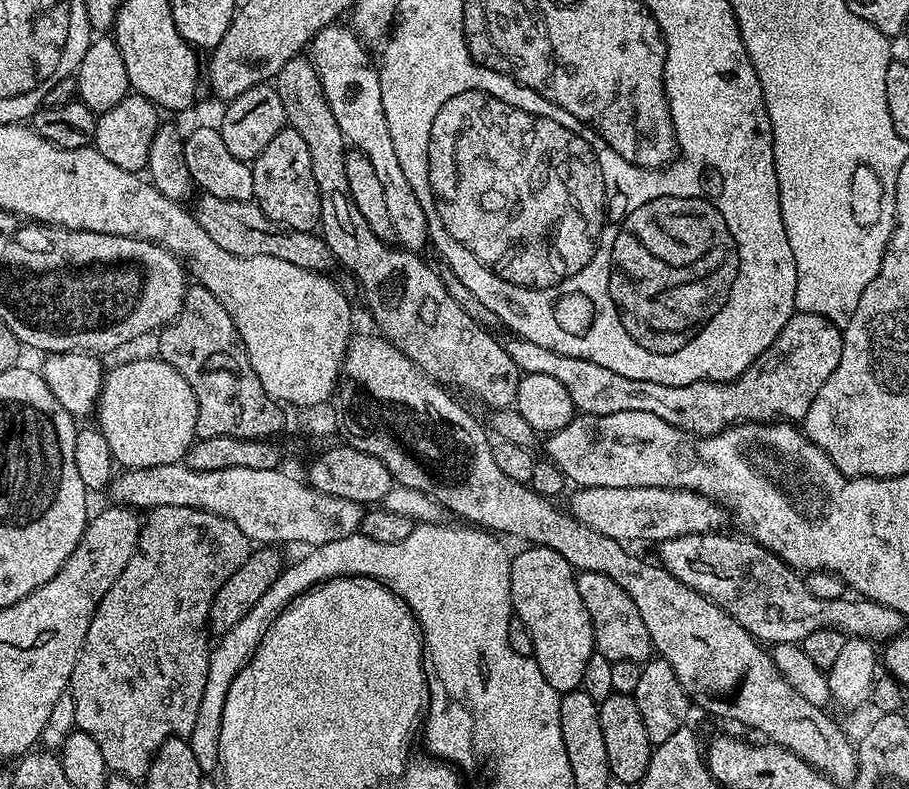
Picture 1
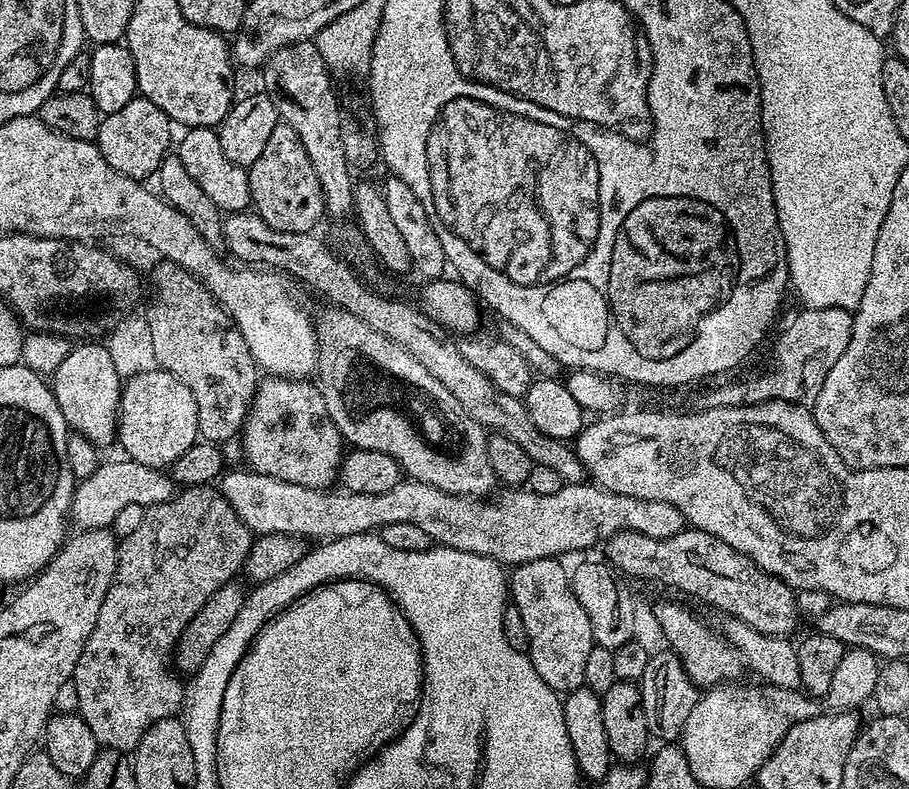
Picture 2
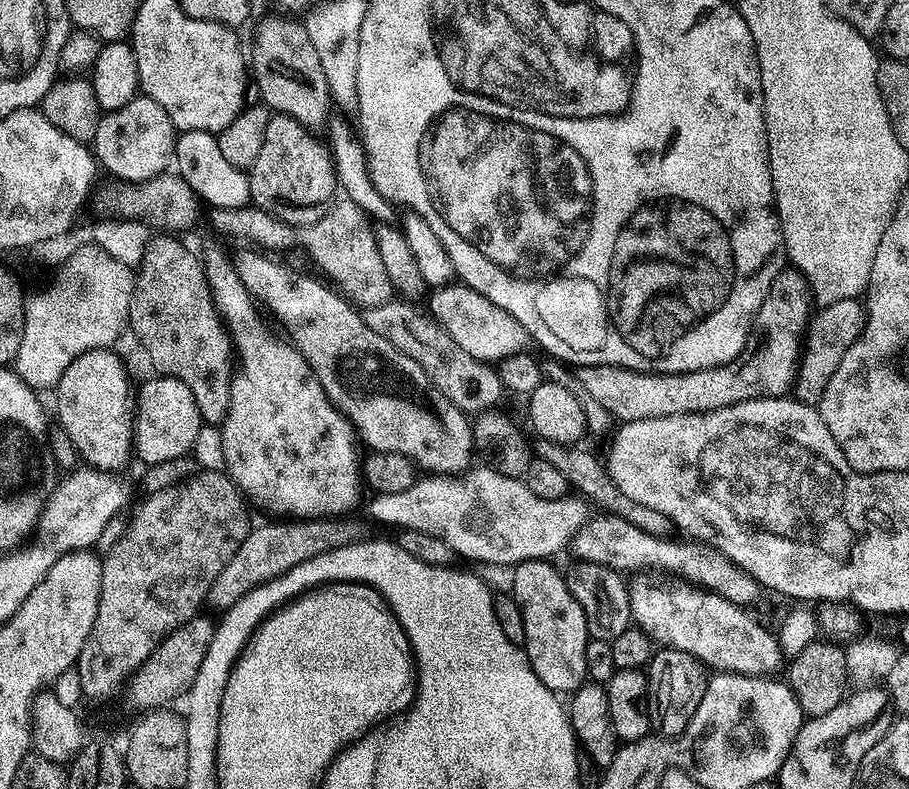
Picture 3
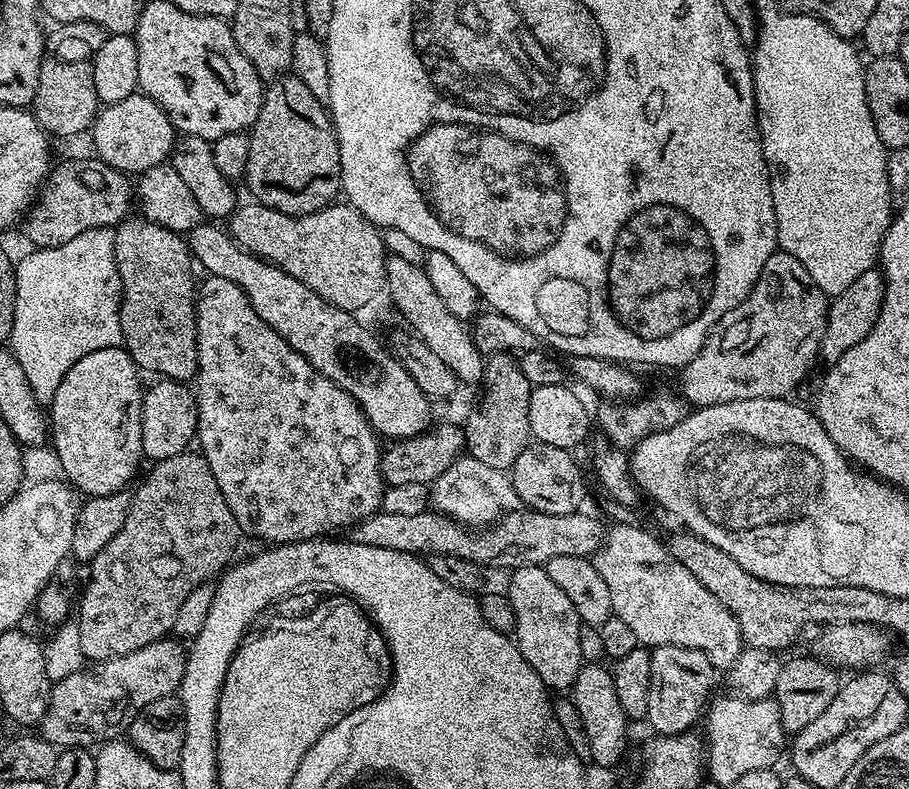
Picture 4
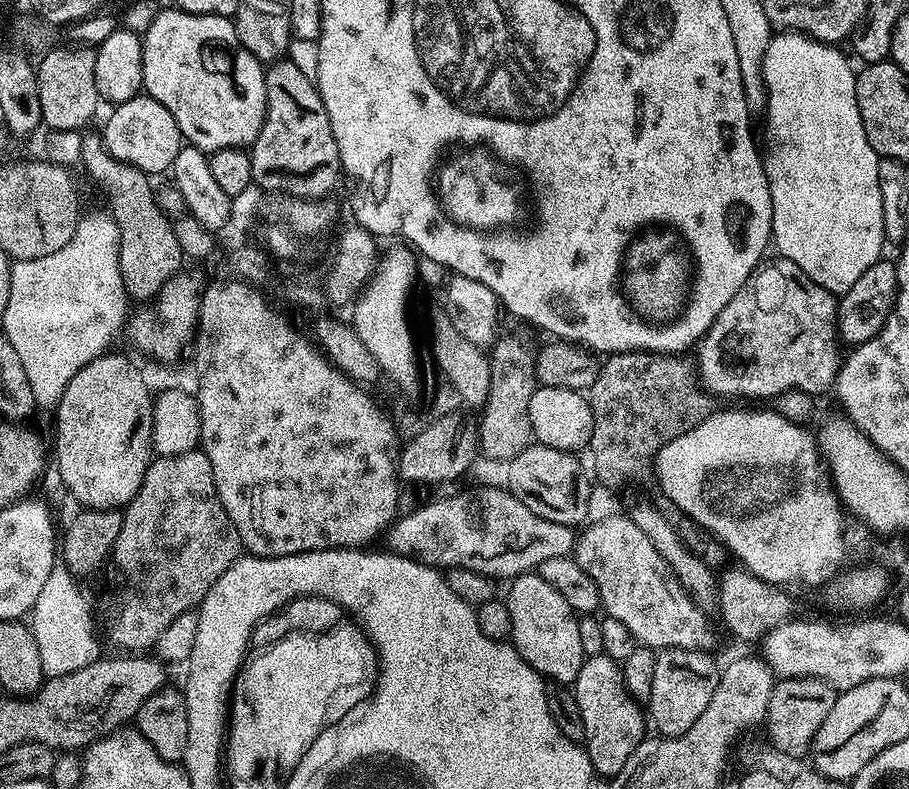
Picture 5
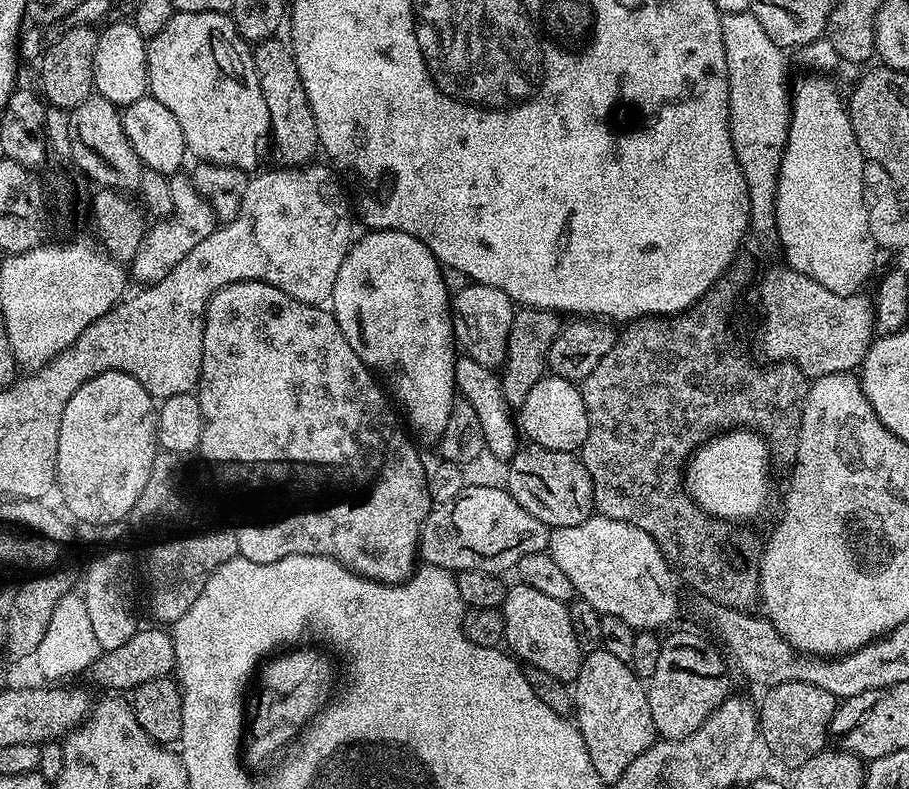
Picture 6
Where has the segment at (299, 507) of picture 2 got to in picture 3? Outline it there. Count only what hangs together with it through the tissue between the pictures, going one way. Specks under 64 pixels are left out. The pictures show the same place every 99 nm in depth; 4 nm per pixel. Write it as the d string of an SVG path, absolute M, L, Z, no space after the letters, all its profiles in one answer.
M472 466L463 474L428 474L423 478L417 479L414 486L410 486L410 490L402 490L402 494L386 494L385 496L376 494L371 498L372 505L369 506L367 515L373 521L377 520L380 524L397 524L397 529L413 528L414 530L422 530L422 534L434 534L434 538L442 538L442 542L446 542L446 546L450 546L450 550L454 550L457 557L468 560L477 560L480 564L508 564L507 566L515 566L521 564L523 560L548 560L552 558L555 552L560 552L571 543L574 534L583 526L590 518L590 508L587 503L579 495L569 494L551 500L550 498L538 498L538 494L534 494L534 490L530 490L527 483L523 479L507 476L501 472L495 472L491 466L483 466L484 468L476 468Z

